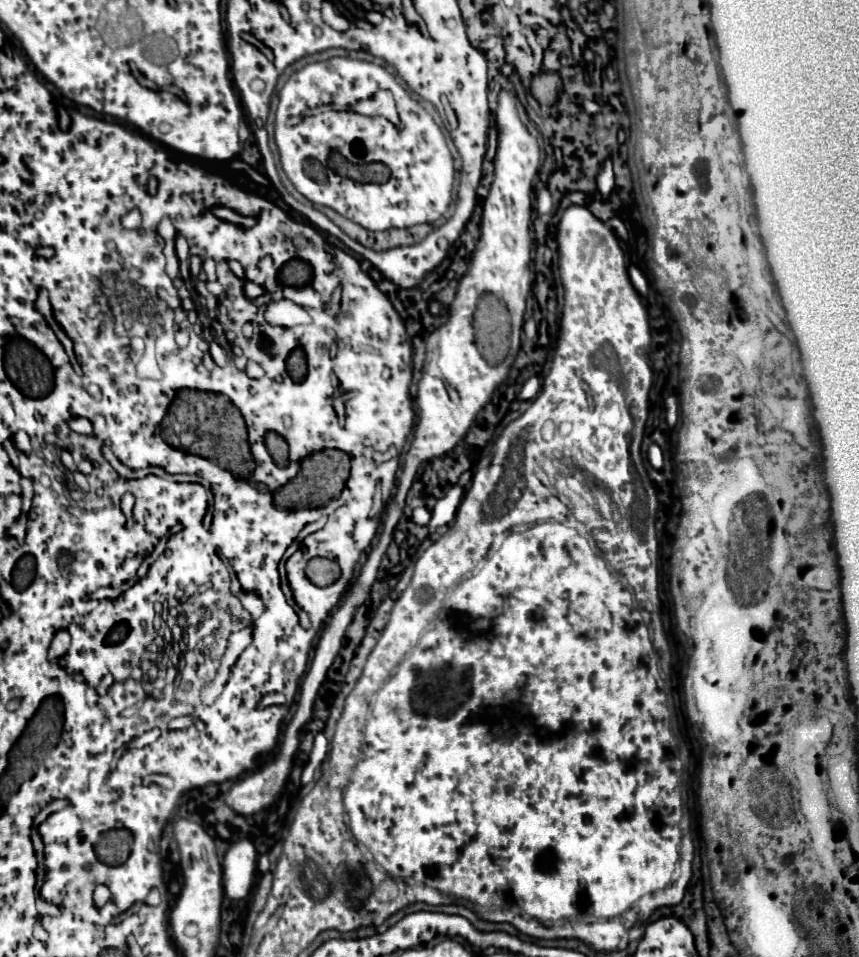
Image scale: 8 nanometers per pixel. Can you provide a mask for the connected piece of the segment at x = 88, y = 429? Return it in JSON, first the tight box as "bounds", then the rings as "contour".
{"bounds":[68,417,93,435],"contour":[[[84,417],[72,418],[68,421],[68,426],[74,432],[84,435],[92,435],[93,427],[91,422]]]}

